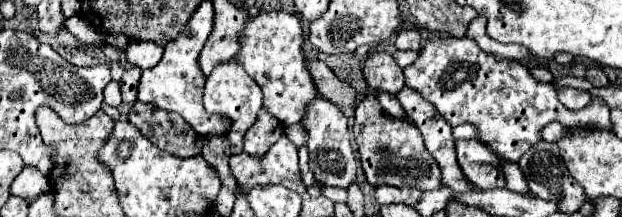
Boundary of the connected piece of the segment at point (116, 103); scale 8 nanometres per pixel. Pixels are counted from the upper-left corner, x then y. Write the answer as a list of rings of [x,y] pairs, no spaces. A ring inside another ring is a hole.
[[[109,82],[105,86],[105,102],[113,108],[119,108],[121,106],[121,88],[117,82]]]

